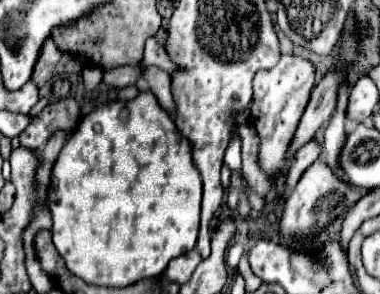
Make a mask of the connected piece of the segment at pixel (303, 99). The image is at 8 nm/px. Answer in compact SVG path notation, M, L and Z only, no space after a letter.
M292 54L282 56L272 70L258 72L254 76L254 100L250 106L250 116L260 136L258 166L270 178L274 200L282 200L282 194L286 192L286 172L288 172L286 152L292 144L300 116L308 104L312 86L314 86L314 66L308 60L296 58Z

